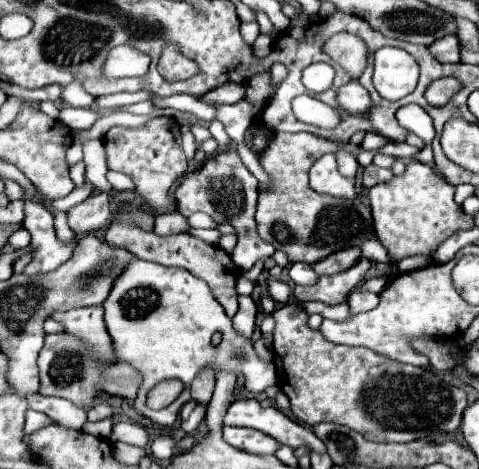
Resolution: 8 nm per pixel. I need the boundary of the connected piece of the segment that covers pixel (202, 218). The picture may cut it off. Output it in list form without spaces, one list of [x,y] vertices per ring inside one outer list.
[[[189,215],[189,217],[187,217],[187,223],[189,223],[191,227],[203,227],[203,229],[213,229],[213,227],[217,227],[217,223],[215,223],[211,217],[207,217],[207,215]]]

